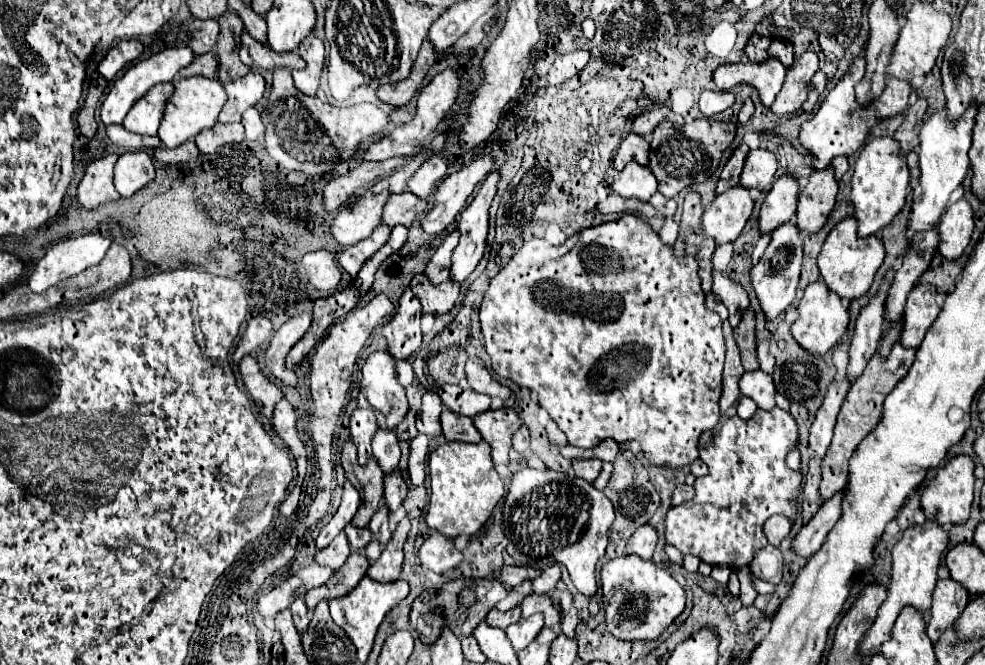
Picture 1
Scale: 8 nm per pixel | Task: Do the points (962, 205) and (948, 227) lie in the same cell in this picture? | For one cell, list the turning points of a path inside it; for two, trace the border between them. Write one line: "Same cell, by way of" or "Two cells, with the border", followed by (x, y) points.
Same cell, by way of (954, 214)

